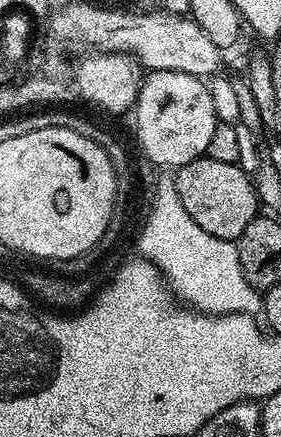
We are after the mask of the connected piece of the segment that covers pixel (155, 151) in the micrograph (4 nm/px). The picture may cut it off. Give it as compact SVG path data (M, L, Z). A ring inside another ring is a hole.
M151 71L142 81L132 115L138 123L138 144L154 164L177 170L206 155L208 142L220 126L210 85L205 79L183 72Z

